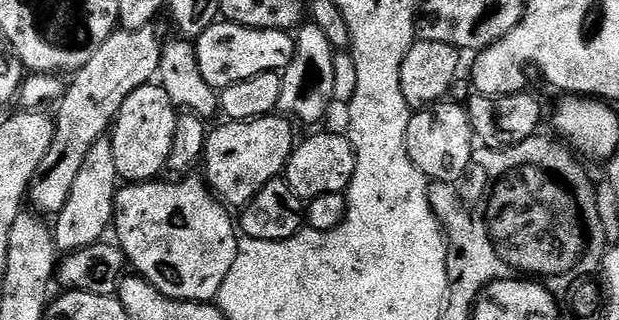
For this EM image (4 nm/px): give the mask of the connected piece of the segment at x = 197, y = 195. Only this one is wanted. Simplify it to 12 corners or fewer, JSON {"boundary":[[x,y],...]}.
{"boundary":[[206,179],[131,182],[114,239],[161,294],[214,301],[240,237]]}

